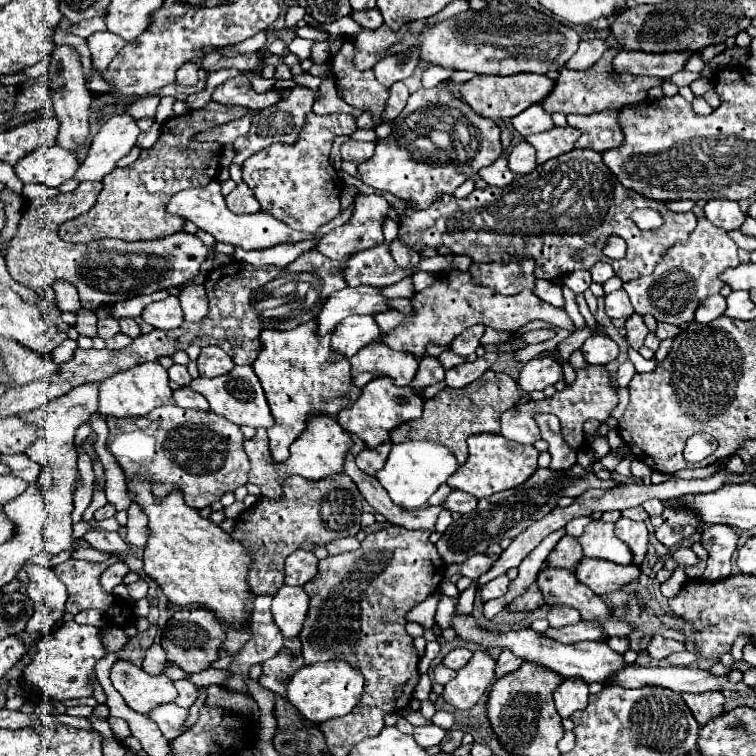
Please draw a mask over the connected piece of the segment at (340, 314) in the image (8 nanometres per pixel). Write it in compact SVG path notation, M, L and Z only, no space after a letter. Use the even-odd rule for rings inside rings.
M358 286L330 294L328 302L324 302L320 314L316 316L318 334L330 334L336 324L350 314L378 314L386 310L386 298L378 292L380 290L374 290L372 294L370 286Z

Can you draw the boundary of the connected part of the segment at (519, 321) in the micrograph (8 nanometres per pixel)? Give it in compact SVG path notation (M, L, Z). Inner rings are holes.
M450 272L438 276L432 286L414 294L410 302L414 316L410 316L404 326L398 326L382 336L384 344L388 344L390 348L410 354L426 354L424 350L430 342L450 344L458 334L462 334L462 330L474 324L484 324L502 332L516 332L532 320L544 320L548 324L574 330L572 320L562 308L554 308L552 304L542 302L538 296L534 296L534 292L522 290L516 296L502 296L494 288L474 284L470 272Z

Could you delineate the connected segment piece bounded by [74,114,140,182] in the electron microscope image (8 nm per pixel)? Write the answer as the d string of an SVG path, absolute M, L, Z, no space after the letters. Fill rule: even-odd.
M116 114L108 118L98 134L94 134L88 156L80 164L74 180L100 182L108 172L116 168L116 162L132 150L138 134L140 128L136 126L136 120L128 114Z

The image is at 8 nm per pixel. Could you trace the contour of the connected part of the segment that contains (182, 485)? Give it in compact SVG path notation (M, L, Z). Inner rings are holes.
M176 404L160 406L142 418L108 418L108 444L106 448L112 452L126 478L144 478L152 484L154 496L168 496L170 492L182 492L186 504L194 510L212 506L226 492L234 492L238 486L248 484L250 462L244 452L244 434L240 426L234 422L220 418L212 412L200 412L190 408L180 408Z

